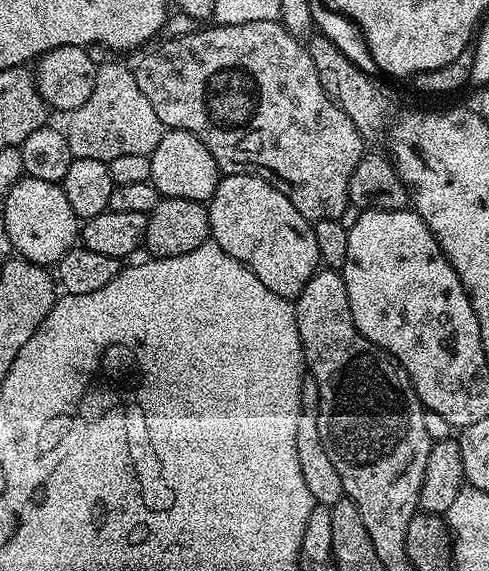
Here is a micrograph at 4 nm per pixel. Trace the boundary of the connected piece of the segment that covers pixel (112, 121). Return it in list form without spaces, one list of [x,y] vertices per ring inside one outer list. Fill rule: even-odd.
[[[112,58],[96,67],[93,91],[82,106],[77,106],[77,110],[70,113],[68,120],[71,121],[65,125],[65,131],[69,150],[77,160],[93,158],[109,161],[125,154],[150,156],[153,150],[157,150],[157,142],[161,142],[165,131],[149,98],[141,94],[134,71]]]

